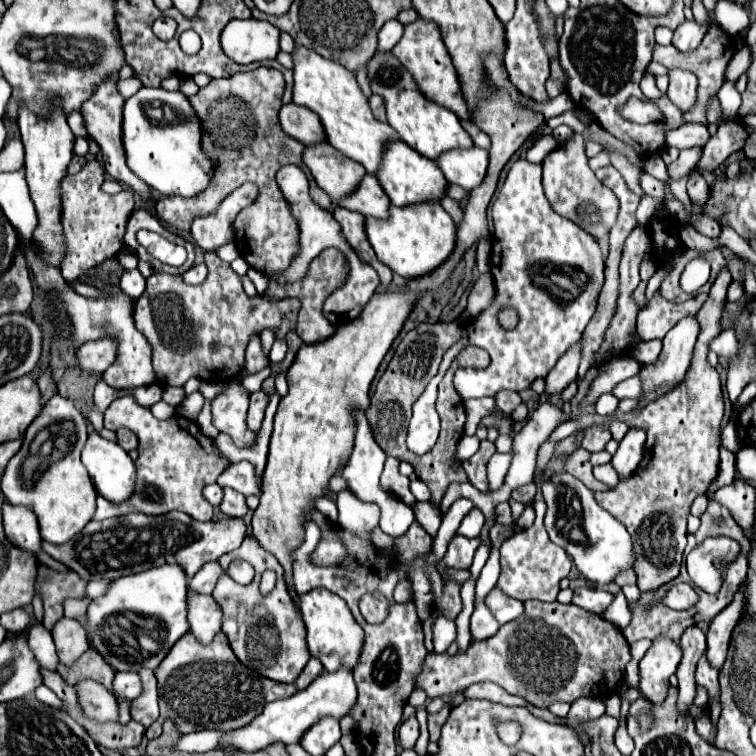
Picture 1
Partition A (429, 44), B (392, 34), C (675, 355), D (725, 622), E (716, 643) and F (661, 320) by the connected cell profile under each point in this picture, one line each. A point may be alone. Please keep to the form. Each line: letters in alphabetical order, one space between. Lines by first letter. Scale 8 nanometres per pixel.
A
B
C
D E
F

